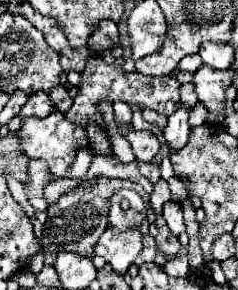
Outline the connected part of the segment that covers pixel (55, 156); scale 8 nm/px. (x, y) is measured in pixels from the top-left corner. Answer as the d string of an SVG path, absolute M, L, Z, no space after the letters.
M52 112L46 118L26 118L24 126L16 132L22 148L26 152L28 158L42 158L50 164L50 172L56 178L66 178L68 176L68 168L72 166L76 154L82 148L88 148L88 136L84 132L82 126L76 126L76 122L64 118L62 112Z

